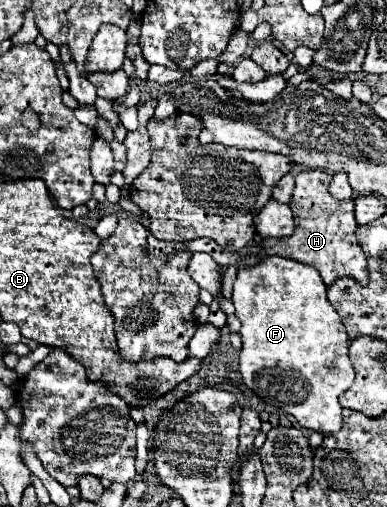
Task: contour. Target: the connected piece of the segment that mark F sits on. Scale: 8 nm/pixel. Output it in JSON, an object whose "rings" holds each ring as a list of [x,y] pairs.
{"rings":[[[268,256],[258,266],[238,272],[234,282],[234,308],[242,322],[242,350],[240,350],[240,374],[244,384],[254,390],[264,402],[294,416],[302,428],[330,434],[342,426],[342,406],[338,396],[346,392],[354,382],[354,368],[348,360],[350,340],[340,322],[338,312],[326,298],[326,286],[308,264],[286,260],[280,256]]]}

